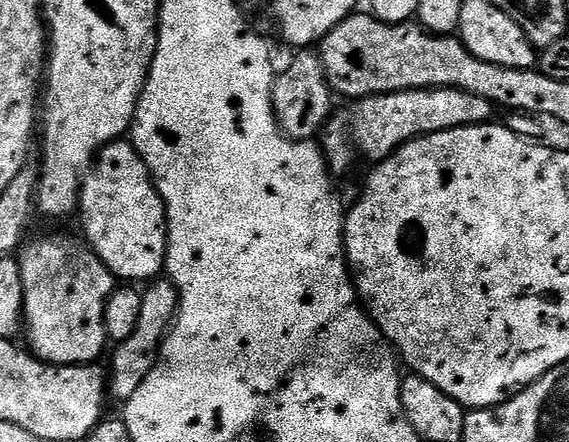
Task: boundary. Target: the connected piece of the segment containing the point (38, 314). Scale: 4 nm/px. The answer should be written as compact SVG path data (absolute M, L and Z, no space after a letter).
M48 233L45 237L34 238L33 241L25 240L18 253L24 287L24 323L29 341L27 344L35 356L49 365L87 365L95 362L96 356L106 346L104 312L118 281L108 270L107 263L77 237L67 237L64 233Z

